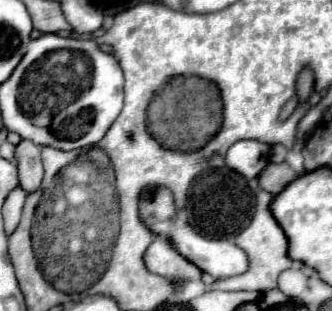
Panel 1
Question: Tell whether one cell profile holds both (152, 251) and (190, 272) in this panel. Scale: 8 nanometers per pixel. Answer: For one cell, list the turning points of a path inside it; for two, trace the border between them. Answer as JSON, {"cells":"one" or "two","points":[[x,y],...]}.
{"cells":"one","points":[[171,258]]}

